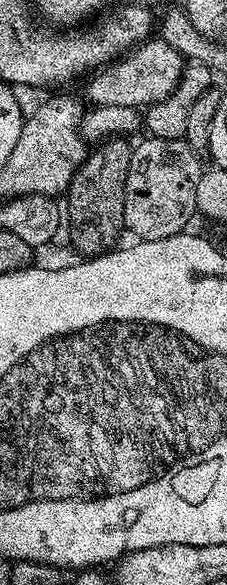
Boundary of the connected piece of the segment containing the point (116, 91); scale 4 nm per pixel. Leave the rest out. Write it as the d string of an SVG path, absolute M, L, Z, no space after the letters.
M148 38L125 51L115 62L101 67L88 84L88 96L96 106L113 104L140 110L171 94L179 86L185 67L186 57L174 46L161 38Z

